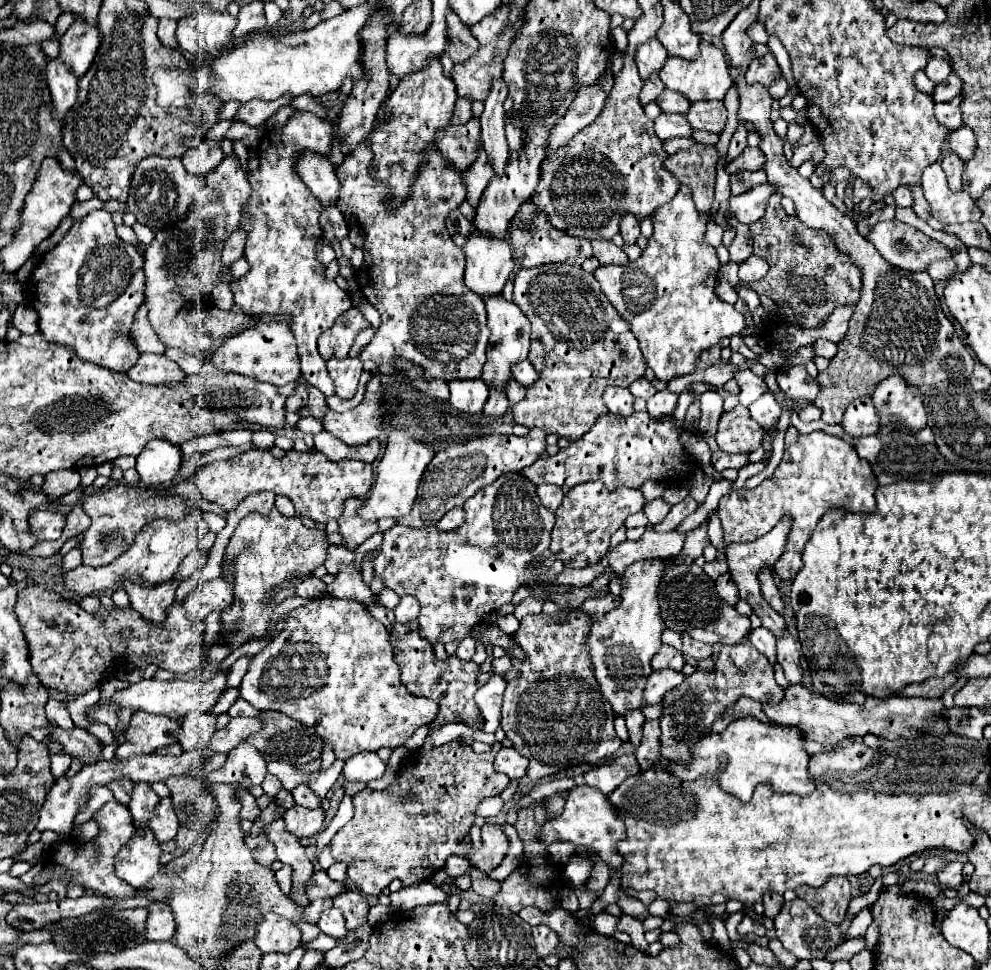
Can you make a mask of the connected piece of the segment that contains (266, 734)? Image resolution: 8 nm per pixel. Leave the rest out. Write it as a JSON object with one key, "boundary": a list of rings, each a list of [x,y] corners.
{"boundary":[[[262,712],[260,718],[264,720],[264,728],[260,732],[256,732],[256,736],[250,736],[248,742],[256,748],[260,748],[260,754],[266,758],[266,762],[272,760],[284,760],[290,764],[306,764],[312,760],[322,758],[322,748],[324,742],[320,736],[316,736],[316,732],[312,732],[312,728],[304,726],[302,722],[284,716],[282,712]]]}

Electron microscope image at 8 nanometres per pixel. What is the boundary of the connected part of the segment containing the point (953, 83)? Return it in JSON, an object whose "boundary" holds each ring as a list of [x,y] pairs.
{"boundary":[[[952,72],[944,82],[936,84],[932,98],[934,102],[950,102],[954,96],[960,96],[960,92],[962,92],[962,80],[956,72]]]}

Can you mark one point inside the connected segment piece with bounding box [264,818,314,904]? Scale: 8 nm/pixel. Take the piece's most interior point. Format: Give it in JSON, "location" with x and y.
{"location":[290,851]}

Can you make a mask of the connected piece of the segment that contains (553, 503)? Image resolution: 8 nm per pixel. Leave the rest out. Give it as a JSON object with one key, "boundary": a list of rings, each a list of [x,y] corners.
{"boundary":[[[540,484],[538,486],[538,496],[542,500],[542,504],[548,508],[548,510],[556,510],[564,498],[564,492],[560,486],[556,484]]]}

